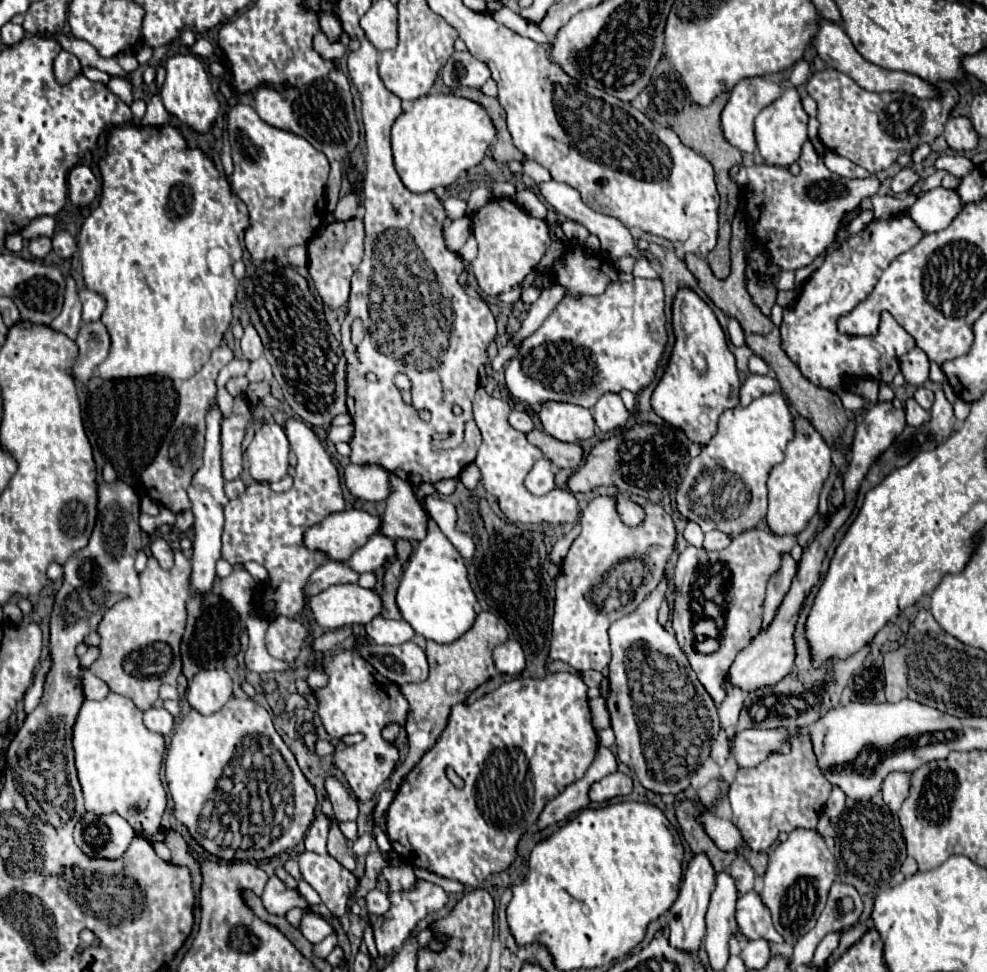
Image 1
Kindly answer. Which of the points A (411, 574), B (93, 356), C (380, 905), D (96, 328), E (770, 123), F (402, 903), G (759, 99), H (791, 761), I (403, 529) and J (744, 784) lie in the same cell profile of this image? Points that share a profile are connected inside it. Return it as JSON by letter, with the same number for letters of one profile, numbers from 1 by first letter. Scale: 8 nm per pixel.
{"A":1,"B":2,"C":3,"D":2,"E":4,"F":5,"G":6,"H":7,"I":8,"J":7}

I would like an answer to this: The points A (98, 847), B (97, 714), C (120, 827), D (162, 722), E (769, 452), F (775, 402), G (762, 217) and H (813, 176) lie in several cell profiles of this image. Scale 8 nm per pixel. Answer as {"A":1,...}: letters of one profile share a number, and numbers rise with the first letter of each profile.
{"A":1,"B":2,"C":1,"D":3,"E":4,"F":4,"G":5,"H":5}

